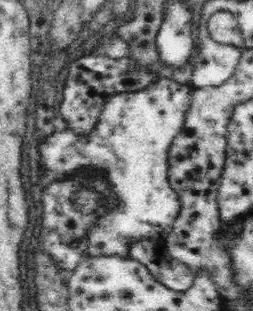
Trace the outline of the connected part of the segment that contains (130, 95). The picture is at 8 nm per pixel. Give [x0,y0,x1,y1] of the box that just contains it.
[40,77,194,256]

